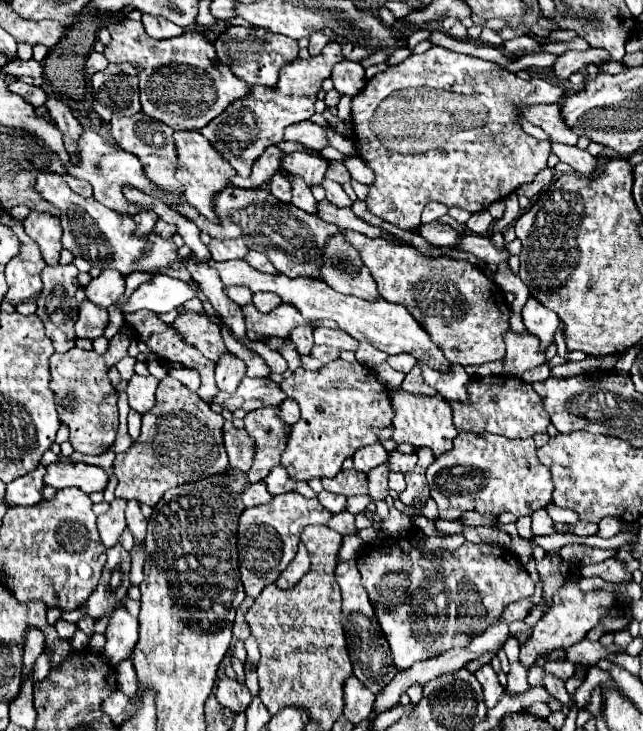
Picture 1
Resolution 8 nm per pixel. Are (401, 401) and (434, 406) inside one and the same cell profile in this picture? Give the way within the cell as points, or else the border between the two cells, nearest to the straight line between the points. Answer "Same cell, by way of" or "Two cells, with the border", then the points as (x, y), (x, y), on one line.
Same cell, by way of (417, 401)

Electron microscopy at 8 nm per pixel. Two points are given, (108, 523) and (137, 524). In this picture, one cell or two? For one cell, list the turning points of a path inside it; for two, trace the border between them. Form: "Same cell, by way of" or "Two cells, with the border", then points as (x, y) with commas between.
Two cells, with the border (127, 502), (127, 507), (125, 510), (125, 520), (127, 528)

